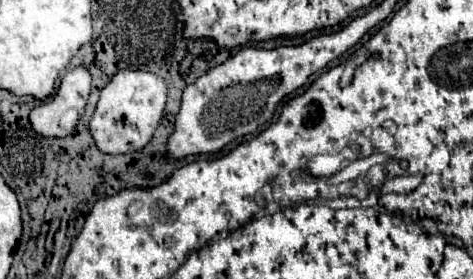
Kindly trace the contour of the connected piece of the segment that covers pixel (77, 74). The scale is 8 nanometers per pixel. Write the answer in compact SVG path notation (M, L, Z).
M77 66L69 70L57 94L49 100L43 102L41 106L31 110L31 124L33 128L51 138L61 138L73 134L77 120L85 112L85 104L91 92L91 74L85 66Z

